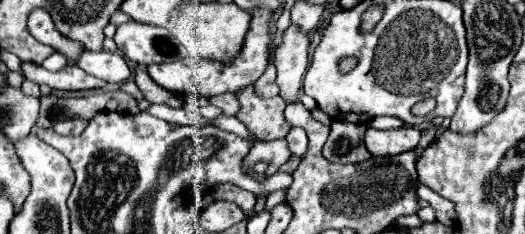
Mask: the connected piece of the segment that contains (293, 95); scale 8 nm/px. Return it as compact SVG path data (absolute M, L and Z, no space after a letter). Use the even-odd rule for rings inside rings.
M289 26L285 32L285 40L275 54L275 68L277 68L277 86L279 96L289 104L299 100L301 80L307 70L307 48L309 38L301 34L295 26Z

